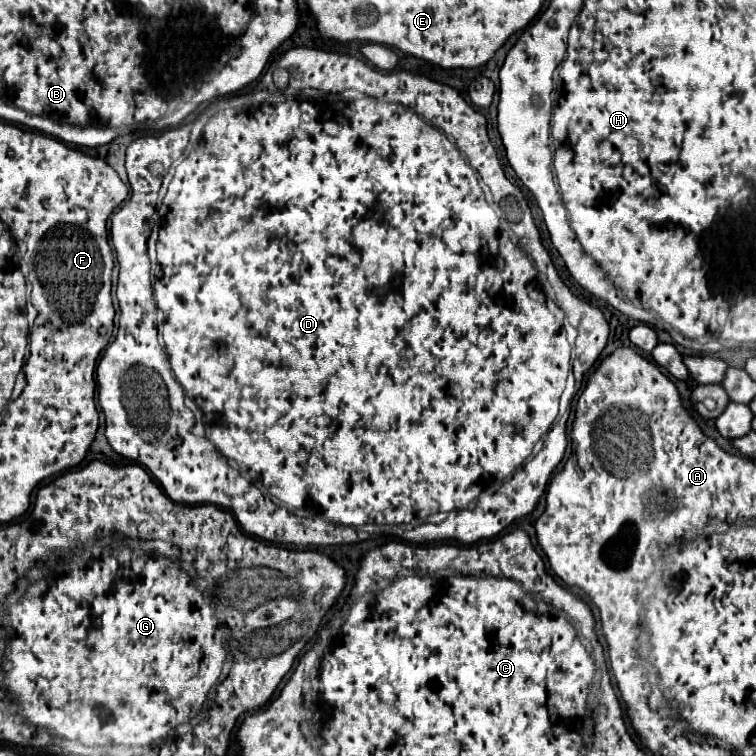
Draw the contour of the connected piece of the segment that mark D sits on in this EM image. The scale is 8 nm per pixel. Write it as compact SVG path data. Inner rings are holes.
M292 48L292 50L288 50L288 52L284 52L284 54L280 54L280 56L278 56L278 58L276 58L276 60L274 60L274 62L272 62L272 64L270 64L270 66L268 66L268 72L266 72L266 74L264 74L264 76L262 76L262 80L260 80L260 82L258 82L258 86L256 86L256 90L254 90L254 92L250 92L250 93L247 93L247 94L246 94L246 95L237 95L237 98L236 98L236 96L235 96L235 97L233 97L233 98L229 98L229 101L228 101L228 100L217 100L217 101L215 101L215 103L212 103L212 104L211 104L211 105L210 105L210 106L209 106L209 107L208 107L208 108L207 108L207 109L206 109L206 110L204 110L204 111L203 111L203 112L202 112L202 113L201 113L201 114L199 114L199 115L198 115L198 116L197 116L197 118L196 118L196 119L195 119L195 120L194 120L194 121L192 121L192 122L190 122L190 123L184 123L184 124L182 124L182 125L180 125L180 126L174 126L174 128L168 128L168 130L164 130L164 132L162 132L162 134L158 134L158 136L140 136L140 138L136 138L136 140L134 140L134 142L132 142L132 144L130 144L130 146L128 146L128 150L126 150L126 172L128 172L128 182L130 182L130 190L132 190L132 196L130 196L130 198L128 198L128 200L127 200L127 201L126 201L126 202L124 202L124 204L122 204L122 208L120 208L120 210L118 210L118 212L116 212L116 214L114 214L114 216L112 216L112 228L110 228L110 232L112 232L112 244L114 244L114 250L116 250L116 254L118 254L118 262L120 262L120 276L118 276L118 286L116 286L116 298L118 298L118 302L120 302L120 322L118 322L118 332L117 332L117 334L116 334L116 336L115 336L115 338L114 338L114 340L113 340L113 341L112 341L112 342L111 342L111 343L110 343L110 346L108 346L108 348L106 348L106 352L104 352L104 354L102 354L102 358L100 358L100 362L98 362L98 368L96 368L96 378L98 378L98 404L100 404L100 408L102 408L102 412L104 412L104 416L106 416L106 438L108 438L108 442L110 442L110 446L112 446L112 448L114 448L114 450L116 450L116 452L118 452L118 454L122 454L122 456L126 456L126 458L128 458L128 460L134 460L134 462L138 462L138 464L140 464L140 466L144 466L144 468L148 468L148 470L150 470L150 472L152 472L152 474L154 474L154 478L156 478L156 480L158 480L158 482L160 482L160 484L162 484L162 488L164 488L164 492L166 492L166 494L168 494L168 498L172 498L172 500L174 500L174 502L178 502L178 504L216 504L216 506L222 506L222 508L228 508L228 510L230 510L230 512L234 512L234 514L236 514L236 518L238 518L238 522L240 522L240 526L242 526L242 530L244 530L244 532L248 532L248 534L252 534L252 536L256 536L256 538L260 538L260 540L266 540L266 542L272 542L272 544L308 544L308 546L328 546L328 545L338 545L338 544L343 544L343 543L344 543L344 544L352 544L352 543L357 543L357 542L361 542L361 541L365 541L365 540L370 540L370 538L378 538L378 536L392 536L392 538L398 538L398 540L404 540L404 542L408 542L408 538L411 538L411 542L414 542L414 543L415 543L415 542L416 542L416 543L418 543L418 544L422 544L422 543L423 543L423 542L424 542L424 543L431 543L431 542L458 542L458 544L474 544L474 542L478 542L478 540L488 540L488 538L494 538L494 536L496 536L496 534L500 534L500 532L502 532L502 530L504 530L504 528L506 528L506 526L508 526L508 524L510 524L510 522L512 522L512 520L516 520L516 518L522 518L522 516L526 516L526 514L530 514L530 512L532 512L532 510L534 510L534 508L536 508L536 504L538 504L538 498L540 498L540 496L542 496L542 492L544 492L544 488L546 488L546 482L548 482L548 478L551 478L551 476L552 476L552 472L553 472L553 471L554 471L554 470L555 470L555 469L556 469L556 467L557 467L557 466L558 466L558 463L560 463L560 462L561 462L561 461L562 461L562 456L564 456L564 454L565 454L565 450L566 450L566 428L564 428L564 427L566 427L566 422L567 422L567 420L568 420L568 418L569 418L569 412L570 412L570 409L571 409L571 405L570 405L570 406L569 406L569 410L568 410L568 412L567 412L567 413L566 413L566 414L565 414L565 415L564 415L564 416L565 416L565 417L562 417L562 418L561 418L561 419L560 419L560 420L559 420L559 421L558 421L558 423L557 423L557 424L556 424L556 425L555 425L555 426L554 426L554 428L552 428L552 429L551 429L551 430L550 430L550 426L552 426L552 420L554 420L554 418L556 418L556 414L558 414L558 398L560 398L560 396L562 396L562 392L564 392L564 389L565 389L565 386L566 386L566 380L567 380L567 378L568 378L568 375L569 375L569 373L570 373L570 371L571 371L571 368L572 368L572 370L573 370L573 374L574 374L574 377L575 377L575 379L576 379L576 391L578 391L578 390L579 390L579 389L580 389L580 387L581 387L581 384L582 384L582 382L581 382L581 381L582 381L582 380L583 380L583 377L584 377L584 374L586 374L586 372L588 372L588 370L590 370L590 368L592 368L592 364L594 364L594 362L596 362L596 360L598 360L598 356L600 356L600 352L602 352L602 350L604 350L604 346L606 346L606 342L608 342L608 334L610 334L610 328L608 328L608 322L606 322L606 320L604 320L604 314L602 314L602 312L600 312L600 310L598 310L598 308L596 308L596 306L592 306L592 304L590 304L590 302L586 302L586 300L580 300L580 298L576 298L576 296L575 296L575 295L574 295L574 294L573 294L573 293L572 293L572 292L571 292L571 290L570 290L570 288L569 288L569 287L568 287L568 286L567 286L567 285L566 285L566 284L565 284L565 283L564 283L564 282L563 282L563 280L562 280L562 279L561 279L561 277L560 277L560 276L559 276L559 274L558 274L558 272L557 272L557 270L556 270L556 268L554 268L554 264L552 264L552 260L550 260L550 256L548 256L548 252L546 252L546 248L544 248L544 246L542 246L542 242L540 242L540 232L538 232L538 228L536 228L536 224L534 224L534 220L532 220L532 214L530 214L530 208L528 208L528 204L526 204L526 200L524 200L524 196L522 196L522 192L520 192L520 190L518 190L518 188L516 188L516 186L512 186L512 184L510 184L510 182L508 182L508 180L506 180L506 176L504 176L504 172L502 172L502 168L500 168L500 162L498 162L498 158L496 158L496 152L494 152L494 148L492 148L492 144L490 144L490 140L488 140L488 132L486 132L486 118L484 118L484 116L482 116L482 114L480 114L480 112L476 112L476 110L474 110L474 108L472 108L472 106L470 106L470 104L466 104L466 100L464 100L464 98L462 98L462 96L460 96L460 94L458 94L458 92L456 92L456 90L454 90L454 88L450 88L450 86L446 86L446 84L438 84L438 82L432 82L432 80L428 80L428 78L424 78L424 76L416 76L416 74L410 74L410 72L390 72L390 74L384 74L384 72L380 72L380 70L376 70L376 68L374 68L374 66L370 66L370 64L366 64L366 62L362 62L362 60L358 60L358 58L352 58L352 56L348 56L348 54L338 54L338 52L326 52L326 50L318 50L318 48ZM276 68L286 68L286 70L288 70L288 72L290 72L290 84L288 84L288 86L286 86L286 88L284 88L284 90L280 90L280 88L276 88L276 86L274 86L274 82L272 82L272 73L273 73L273 72L272 72L272 70L276 70ZM262 90L264 90L264 92L268 92L268 96L266 96L266 98L264 98L264 100L258 100L258 98L254 98L254 92L262 92ZM159 201L160 201L160 202L161 202L161 203L164 203L164 204L166 204L166 206L168 206L168 214L166 214L166 216L164 216L164 220L162 220L162 222L161 222L161 223L159 223L159 224L157 224L157 226L158 226L158 229L159 229L159 230L158 230L158 229L156 229L156 221L155 221L155 217L156 217L156 212L157 212L157 204L158 204L158 202L159 202ZM240 202L242 202L242 207L241 207L241 215L236 215L236 206L240 206ZM152 245L153 245L153 246L156 246L156 254L157 254L157 256L156 256L156 257L157 257L157 258L156 258L156 264L155 264L155 266L154 266L154 267L153 267L153 266L152 266L152 265L151 265L151 269L150 269L150 257L149 257L149 252L148 252L148 251L149 251L149 249L151 249L151 246L152 246ZM562 310L564 310L564 312L566 312L566 318L568 318L568 322L570 322L570 324L572 324L572 326L574 326L574 328L576 328L576 330L578 330L578 338L576 338L576 346L574 346L574 359L573 359L573 362L572 362L572 365L573 365L573 366L572 366L572 365L571 365L571 361L570 361L570 360L571 360L571 350L572 350L572 346L570 346L570 344L569 344L569 342L568 342L568 340L567 340L567 338L566 338L566 332L564 332L564 312L562 312ZM548 430L550 430L550 431L549 431L549 433L548 433L548 434L547 434L547 436L546 436L546 438L545 438L545 441L544 441L544 442L545 442L545 446L544 446L544 447L543 447L543 448L542 448L542 452L539 452L539 453L538 453L538 454L537 454L537 455L536 455L536 456L535 456L535 457L534 457L534 458L533 458L533 459L532 459L532 460L530 460L530 461L529 461L529 462L527 462L527 463L526 463L526 464L525 464L525 465L524 465L524 466L522 466L522 468L520 468L520 469L519 469L519 470L517 470L517 471L516 471L516 472L515 472L515 474L512 474L512 470L516 470L516 468L518 468L518 466L520 466L520 464L522 464L522 462L524 462L524 460L526 460L526 458L528 458L528 456L530 456L530 452L532 452L532 448L534 448L534 444L536 444L536 442L538 442L538 440L540 440L540 436L542 436L542 434L546 434L546 432L548 432Z

